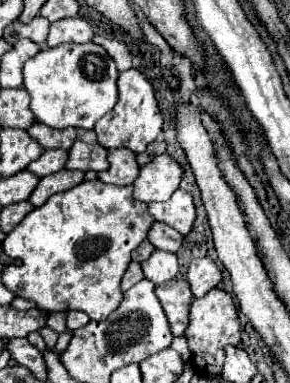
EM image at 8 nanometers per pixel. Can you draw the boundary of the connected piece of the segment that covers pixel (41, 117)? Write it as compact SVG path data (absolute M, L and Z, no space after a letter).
M60 44L56 48L44 48L34 58L30 58L24 66L24 88L30 94L30 106L36 114L36 120L52 126L52 128L94 128L96 120L100 120L104 114L108 114L114 104L118 102L118 90L116 90L118 70L112 60L112 56L98 44Z

